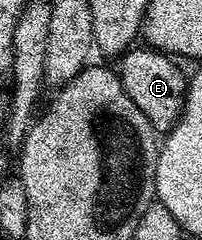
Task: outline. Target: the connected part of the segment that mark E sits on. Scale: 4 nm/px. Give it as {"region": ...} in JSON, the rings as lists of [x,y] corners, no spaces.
{"region":[[[136,45],[119,56],[118,63],[118,74],[126,93],[130,93],[130,101],[134,101],[134,105],[146,113],[146,121],[150,121],[157,133],[171,131],[180,119],[186,94],[186,75],[180,72],[176,64],[179,62],[165,52]]]}

